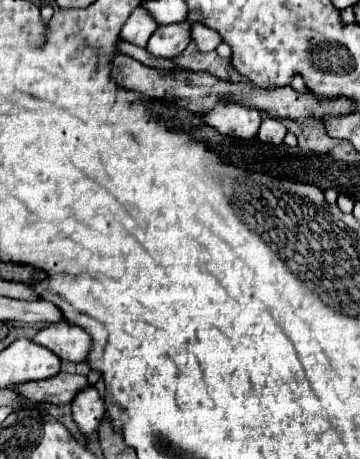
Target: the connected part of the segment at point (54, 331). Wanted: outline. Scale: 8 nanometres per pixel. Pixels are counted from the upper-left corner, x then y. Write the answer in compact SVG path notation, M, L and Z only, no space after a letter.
M64 321L48 325L40 329L34 337L34 343L50 349L54 355L66 361L86 361L86 355L90 351L90 337L86 331L82 331L76 325L68 325Z

